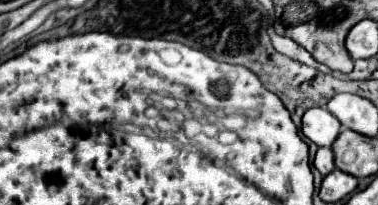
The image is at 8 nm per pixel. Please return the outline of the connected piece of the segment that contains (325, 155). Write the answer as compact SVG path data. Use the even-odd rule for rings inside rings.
M319 147L317 153L315 153L313 165L317 167L317 171L321 175L327 175L329 171L333 171L335 163L333 163L333 151L331 151L331 147Z

